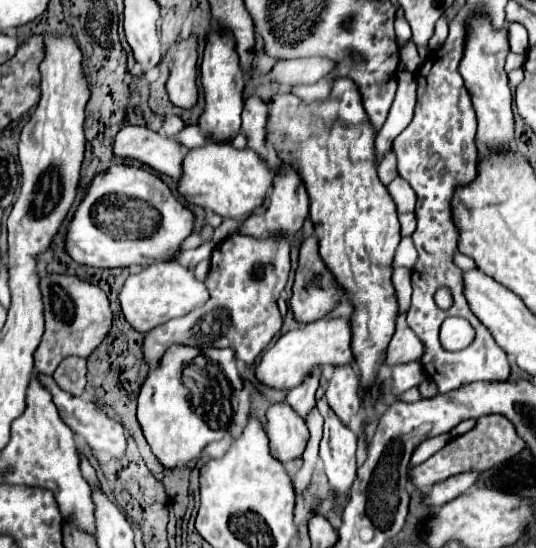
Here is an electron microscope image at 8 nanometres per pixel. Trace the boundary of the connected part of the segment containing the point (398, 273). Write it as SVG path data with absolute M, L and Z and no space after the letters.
M397 267L393 270L393 284L397 290L399 300L399 312L407 312L411 304L411 269Z

